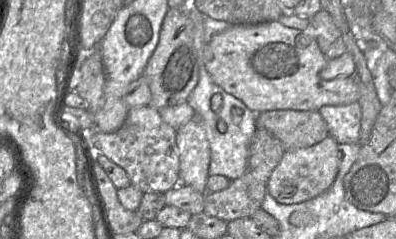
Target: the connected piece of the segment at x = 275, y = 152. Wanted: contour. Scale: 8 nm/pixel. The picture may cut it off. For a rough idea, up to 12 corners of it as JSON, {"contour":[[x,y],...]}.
{"contour":[[256,128],[244,174],[206,192],[203,212],[226,222],[261,209],[285,149]]}

